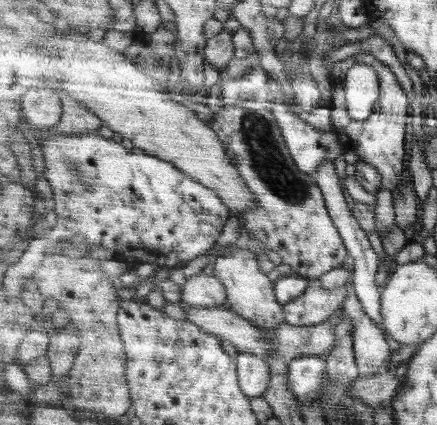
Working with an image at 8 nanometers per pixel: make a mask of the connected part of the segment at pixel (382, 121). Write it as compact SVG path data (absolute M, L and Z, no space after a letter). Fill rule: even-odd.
M362 51L358 55L352 55L348 59L336 63L334 67L334 75L331 80L332 86L332 122L334 132L340 138L345 152L355 152L362 162L367 162L374 166L382 176L383 187L394 191L394 187L402 185L402 177L404 177L404 161L406 161L406 125L410 125L408 121L408 109L410 109L410 99L408 92L400 83L399 77L395 70L388 64L380 61L376 55ZM367 63L380 74L381 95L378 99L377 109L374 115L367 120L357 120L352 117L348 110L347 91L345 85L345 74L354 66Z

